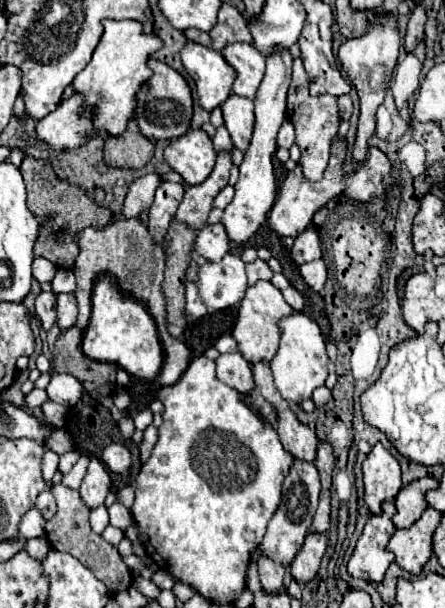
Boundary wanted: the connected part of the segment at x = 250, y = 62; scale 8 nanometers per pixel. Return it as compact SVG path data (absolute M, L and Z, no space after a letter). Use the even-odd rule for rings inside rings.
M233 42L221 50L221 56L237 72L237 78L233 82L233 92L237 96L253 100L265 74L265 58L261 56L261 52L257 52L251 44Z

